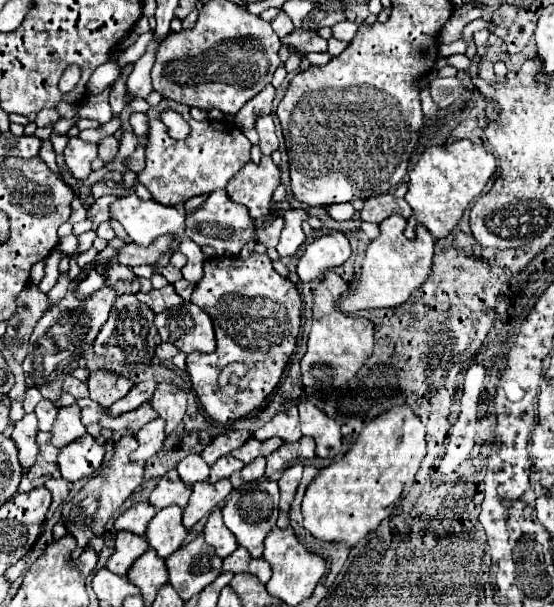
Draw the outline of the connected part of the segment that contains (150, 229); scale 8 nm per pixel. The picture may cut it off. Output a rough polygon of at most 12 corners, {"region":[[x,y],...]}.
{"region":[[136,193],[110,205],[138,245],[184,233],[184,213]]}

